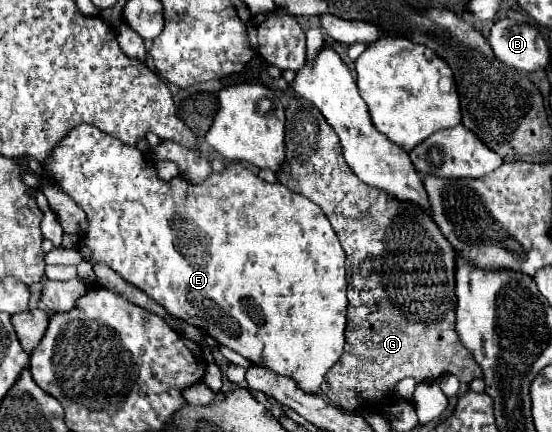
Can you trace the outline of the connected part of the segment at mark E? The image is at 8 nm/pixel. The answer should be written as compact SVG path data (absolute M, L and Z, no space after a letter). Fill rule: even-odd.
M76 126L70 130L58 146L50 152L42 168L50 174L52 182L56 182L72 200L78 202L78 206L84 210L88 218L88 228L84 234L80 234L78 252L82 258L88 258L92 264L106 264L114 272L118 272L126 282L140 288L146 296L156 300L168 314L200 326L208 330L212 338L216 338L222 346L228 346L230 350L242 354L256 366L264 366L272 370L274 374L288 376L296 382L296 386L306 394L318 394L320 384L324 382L326 372L340 360L344 350L344 328L346 328L346 274L344 274L344 250L336 238L336 232L332 230L330 222L324 218L322 210L310 202L308 198L290 192L282 184L268 184L262 178L258 178L254 172L250 172L244 164L232 162L222 174L212 174L202 184L192 184L184 180L182 176L172 178L170 182L164 182L158 178L158 170L152 162L146 160L146 156L136 146L126 146L118 138L98 130L96 126Z

